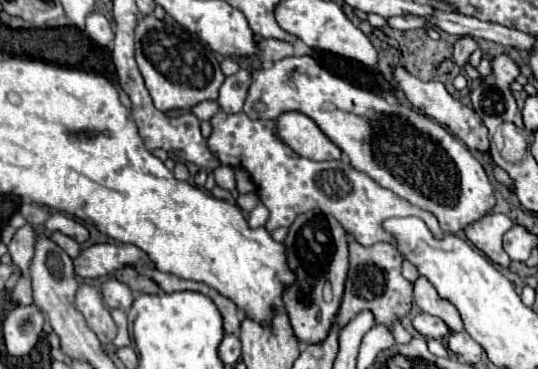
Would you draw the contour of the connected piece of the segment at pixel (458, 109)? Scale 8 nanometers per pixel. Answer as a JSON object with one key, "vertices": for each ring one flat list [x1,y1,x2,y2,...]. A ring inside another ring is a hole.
{"vertices":[[396,68,394,74,396,74,396,80,398,80,400,88,404,90,406,98,408,98,422,114,426,114,428,118,432,118,432,120,440,122,442,126,446,126,446,128,448,128,450,132,454,132,454,134,458,136,458,140,462,140,470,150,478,150,482,156,488,156,488,154,490,154,488,128,484,126,484,122,480,120,480,116,474,112,474,108,464,106,462,102,458,102,456,98,452,98,452,96,448,94,448,90,444,88,442,82,434,82,434,80,422,82,422,80,410,76,404,68]]}

